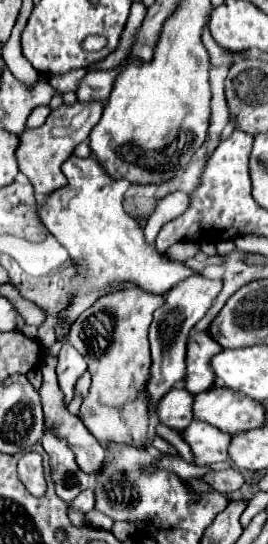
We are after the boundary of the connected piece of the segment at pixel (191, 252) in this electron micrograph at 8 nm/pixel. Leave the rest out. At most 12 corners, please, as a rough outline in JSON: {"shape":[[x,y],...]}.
{"shape":[[179,242],[163,255],[202,272],[208,265],[222,265],[224,257],[216,255],[203,262],[195,259],[199,244]]}

